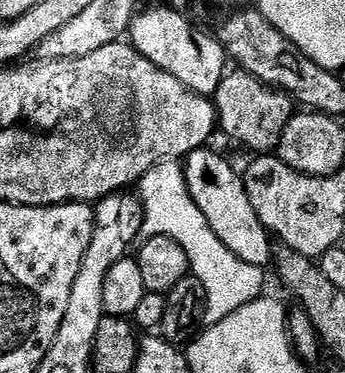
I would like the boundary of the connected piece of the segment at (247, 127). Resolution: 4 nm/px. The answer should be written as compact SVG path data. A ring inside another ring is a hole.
M235 68L223 75L213 95L218 129L239 146L255 150L256 155L267 156L278 147L289 120L297 113L295 99L282 90L274 90L249 72Z

